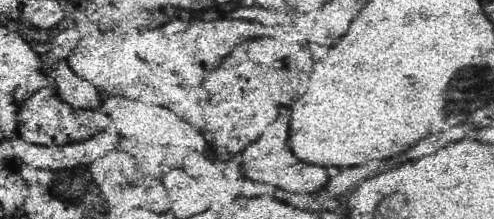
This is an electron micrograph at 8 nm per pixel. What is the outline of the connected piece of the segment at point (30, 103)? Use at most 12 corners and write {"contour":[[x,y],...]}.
{"contour":[[52,86],[18,106],[16,132],[42,146],[110,126],[102,110],[72,110]]}

